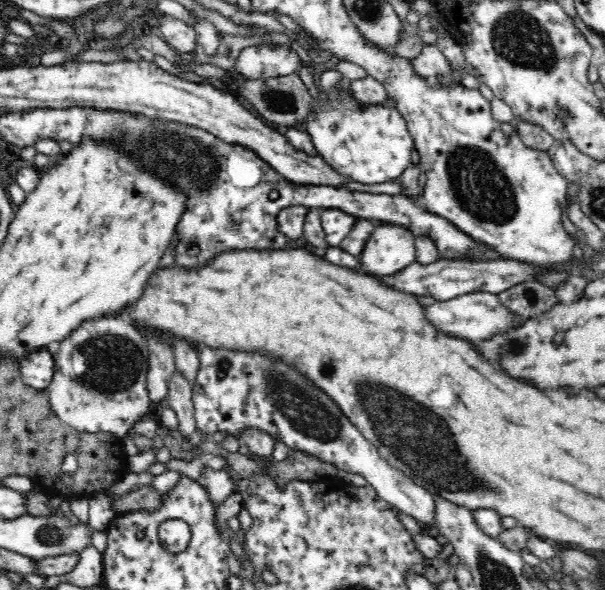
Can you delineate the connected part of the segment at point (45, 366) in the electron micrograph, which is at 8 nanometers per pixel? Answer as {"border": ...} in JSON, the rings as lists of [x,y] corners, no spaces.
{"border":[[[37,348],[37,353],[19,362],[23,382],[43,392],[54,376],[54,363],[53,349]]]}

